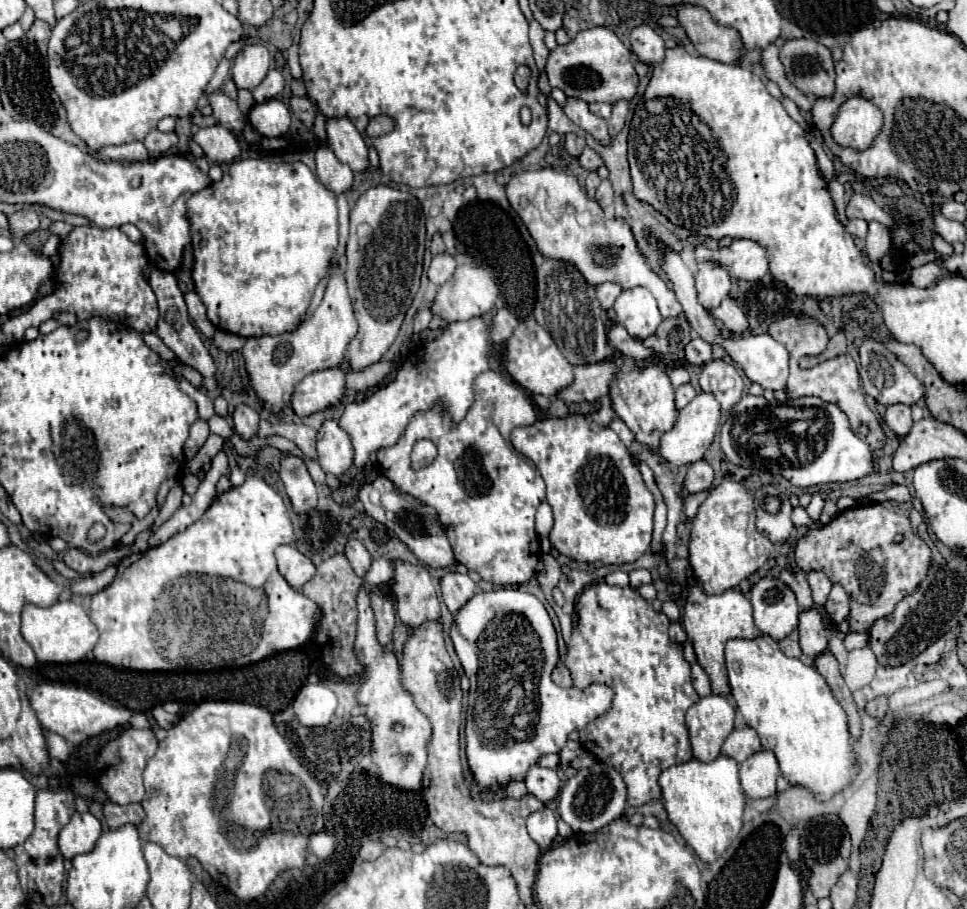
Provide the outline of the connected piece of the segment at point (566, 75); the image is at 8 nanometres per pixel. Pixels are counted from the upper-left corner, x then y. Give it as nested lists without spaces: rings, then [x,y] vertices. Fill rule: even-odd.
[[[609,28],[581,30],[569,44],[549,50],[545,72],[551,88],[559,88],[569,98],[579,98],[587,104],[617,100],[631,100],[637,92],[637,74],[633,68],[633,54]]]

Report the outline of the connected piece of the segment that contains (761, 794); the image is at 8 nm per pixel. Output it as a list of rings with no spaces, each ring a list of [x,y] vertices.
[[[761,750],[739,764],[739,782],[747,798],[767,798],[775,794],[779,764],[773,752]]]

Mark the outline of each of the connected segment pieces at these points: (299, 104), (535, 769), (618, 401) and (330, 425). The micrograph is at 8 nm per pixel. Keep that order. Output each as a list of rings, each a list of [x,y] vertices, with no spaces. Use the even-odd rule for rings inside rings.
[[[293,96],[289,104],[291,104],[291,112],[311,130],[313,128],[313,120],[315,120],[313,104],[307,98],[299,98],[299,96]]]
[[[537,764],[529,768],[525,784],[527,784],[527,792],[545,804],[555,800],[559,796],[559,788],[561,788],[561,780],[559,780],[557,772],[551,768],[537,766]]]
[[[623,364],[623,372],[619,372],[615,380],[611,380],[607,396],[611,400],[615,414],[631,428],[637,440],[647,444],[651,450],[659,448],[659,438],[663,436],[663,432],[673,428],[679,414],[675,408],[671,380],[667,372],[657,364],[653,364],[651,368],[631,368],[631,364]]]
[[[327,420],[317,432],[317,462],[325,474],[341,476],[351,468],[353,446],[337,420]]]

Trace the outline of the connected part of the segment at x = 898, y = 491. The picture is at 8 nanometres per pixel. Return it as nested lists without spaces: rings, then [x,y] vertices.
[[[897,484],[884,491],[874,492],[865,499],[873,502],[895,500],[898,503],[906,503],[911,501],[911,494],[905,485]]]

